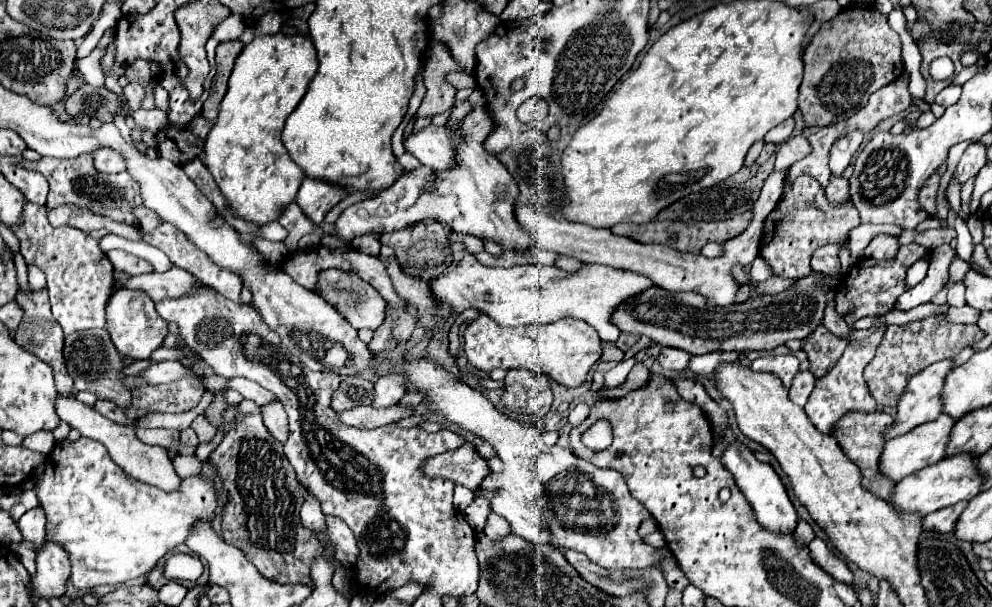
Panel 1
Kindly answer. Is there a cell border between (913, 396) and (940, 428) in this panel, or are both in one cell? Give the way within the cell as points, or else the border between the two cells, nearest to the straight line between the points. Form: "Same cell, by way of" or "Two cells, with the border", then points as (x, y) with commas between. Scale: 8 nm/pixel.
Two cells, with the border (887, 440), (904, 435), (904, 433), (908, 433), (914, 427), (923, 425), (928, 421), (933, 421), (943, 414)

